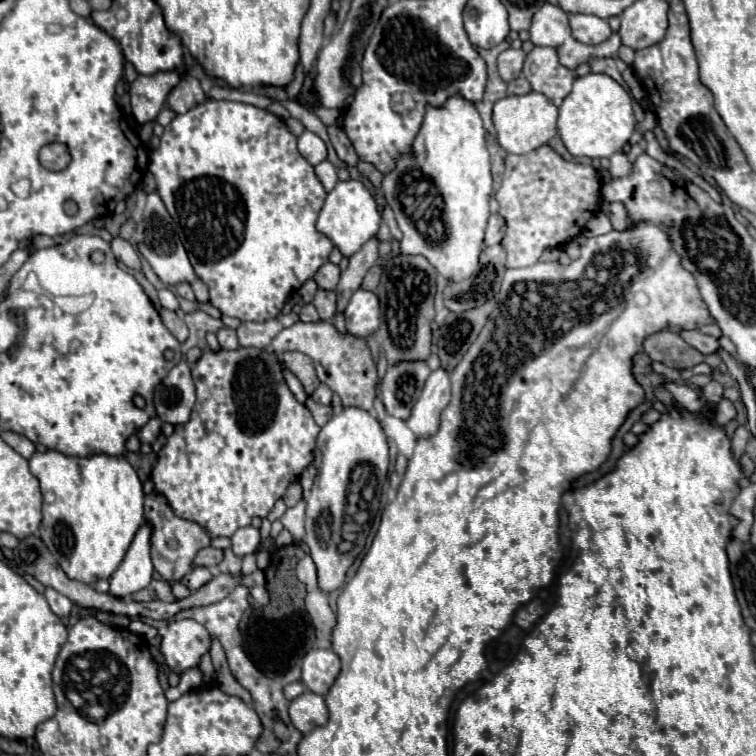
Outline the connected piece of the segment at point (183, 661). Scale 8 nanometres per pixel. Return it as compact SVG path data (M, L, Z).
M172 620L164 630L160 648L170 670L174 670L176 674L182 674L188 668L196 668L200 656L210 650L210 636L208 636L208 630L196 620Z

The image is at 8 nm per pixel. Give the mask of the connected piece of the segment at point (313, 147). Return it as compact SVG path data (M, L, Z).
M304 132L300 138L298 138L298 150L300 150L300 154L312 164L312 166L316 166L316 164L320 164L322 160L326 160L326 144L324 144L324 140L318 136L318 134L314 134L314 132Z

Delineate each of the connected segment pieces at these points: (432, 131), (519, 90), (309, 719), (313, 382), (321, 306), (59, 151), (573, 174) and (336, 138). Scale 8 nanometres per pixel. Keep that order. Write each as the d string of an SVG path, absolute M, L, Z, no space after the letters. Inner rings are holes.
M460 94L450 96L442 106L428 106L420 132L412 150L396 160L392 172L382 178L382 192L386 202L396 214L398 228L404 238L400 240L402 254L420 254L448 280L460 282L476 270L478 254L484 248L484 226L490 216L490 156L486 150L482 118L474 102ZM436 208L444 224L440 240L432 240L424 230L426 210Z
M524 76L508 82L508 94L528 94L528 92L532 92L532 86Z
M304 692L290 702L290 720L302 734L308 734L316 726L324 726L324 722L328 722L324 698L312 692Z
M286 352L282 356L282 364L284 364L284 368L288 368L302 382L308 396L320 384L318 376L316 376L316 370L314 370L314 364L306 354L302 354L302 352Z
M318 290L312 304L316 306L316 310L320 314L320 320L330 322L332 316L334 316L334 310L336 310L336 294L328 292L328 290Z
M48 144L40 150L40 164L46 170L62 170L70 162L68 148L64 144Z
M540 146L528 154L508 154L506 170L502 176L502 186L496 192L500 204L500 216L506 220L506 236L502 248L506 252L506 268L522 268L538 262L546 248L558 248L568 244L572 238L582 234L586 222L600 210L600 188L602 182L592 164L580 164L564 160L552 146Z
M330 126L330 128L328 128L328 136L330 136L330 142L332 142L332 146L334 146L336 154L340 156L340 160L344 160L346 164L354 166L354 164L358 162L358 154L356 154L356 150L354 150L352 142L348 140L346 132L344 132L342 128Z

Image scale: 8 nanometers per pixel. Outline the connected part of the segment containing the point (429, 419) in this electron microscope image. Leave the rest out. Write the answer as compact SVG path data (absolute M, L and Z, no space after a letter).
M438 368L434 370L426 386L412 406L412 412L406 420L406 426L416 434L416 438L430 438L440 428L440 414L450 402L450 378L448 372Z

